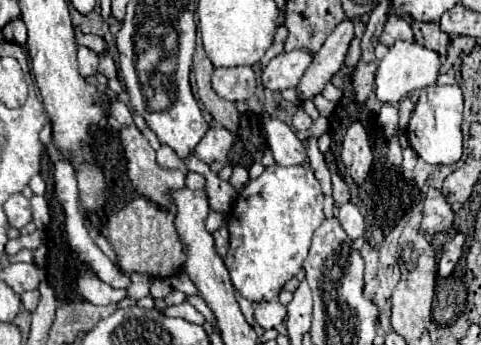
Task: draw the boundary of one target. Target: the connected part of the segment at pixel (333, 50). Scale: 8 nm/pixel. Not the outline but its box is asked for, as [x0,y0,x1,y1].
[297,18,355,100]

